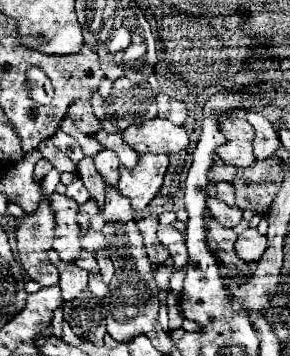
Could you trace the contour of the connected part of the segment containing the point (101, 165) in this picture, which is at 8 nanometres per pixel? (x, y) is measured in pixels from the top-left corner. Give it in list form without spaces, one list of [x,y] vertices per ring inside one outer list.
[[[104,149],[102,153],[98,153],[94,157],[94,165],[96,165],[96,171],[102,175],[102,179],[106,181],[106,185],[110,187],[118,187],[118,181],[120,181],[120,173],[118,173],[118,157],[114,151],[108,151]]]

